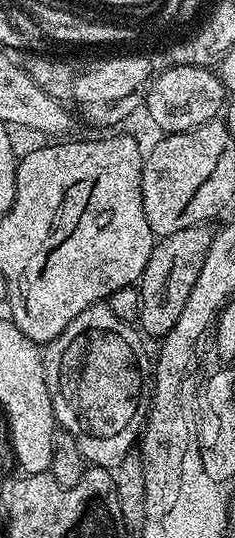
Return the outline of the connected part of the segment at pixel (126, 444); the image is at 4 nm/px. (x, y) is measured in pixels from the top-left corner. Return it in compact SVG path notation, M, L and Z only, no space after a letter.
M100 303L81 311L81 315L77 315L77 319L73 319L73 323L57 335L57 339L46 342L43 349L45 383L49 387L49 399L53 399L58 428L73 435L84 462L92 466L116 470L140 440L149 412L149 394L153 389L153 361L150 356L147 358L147 349L142 340L144 338L134 324L117 319L110 304Z

